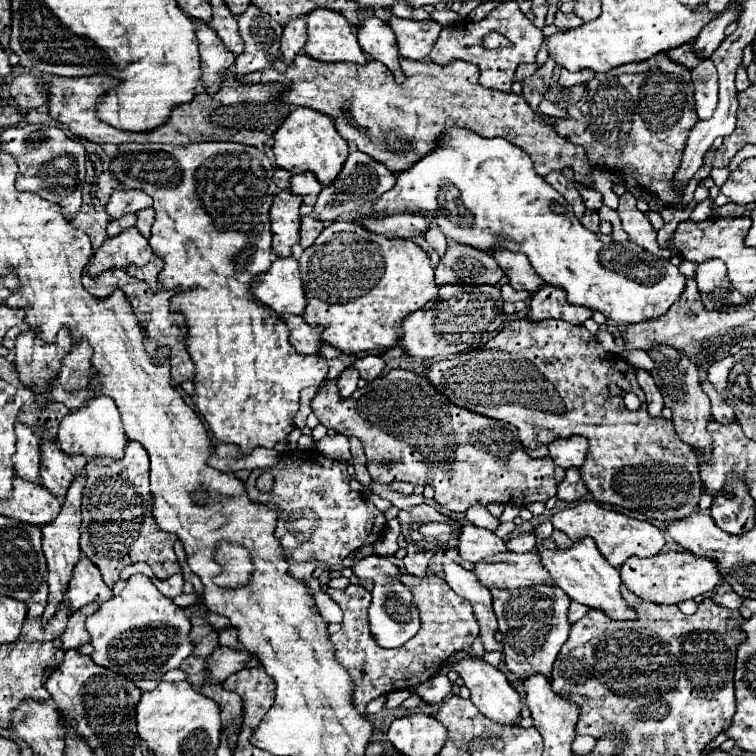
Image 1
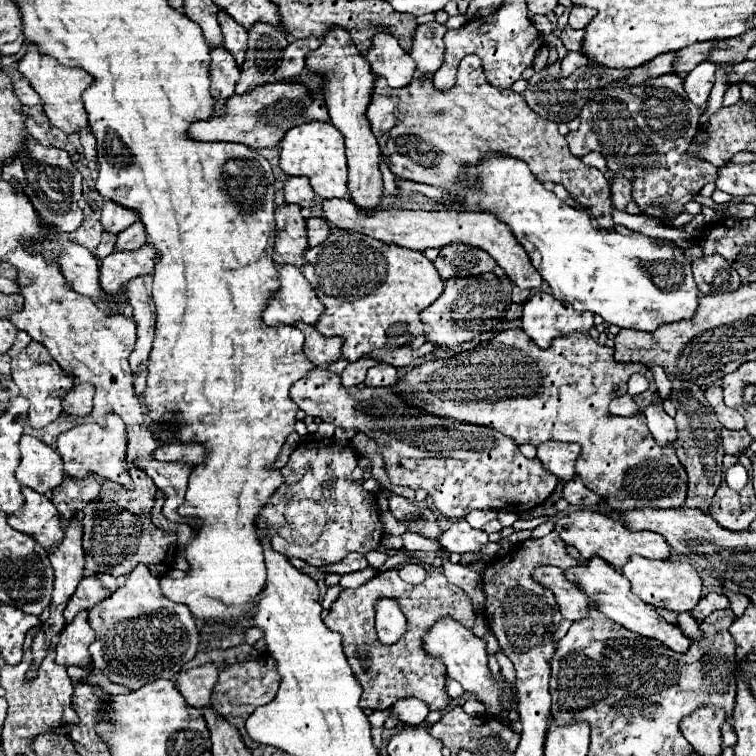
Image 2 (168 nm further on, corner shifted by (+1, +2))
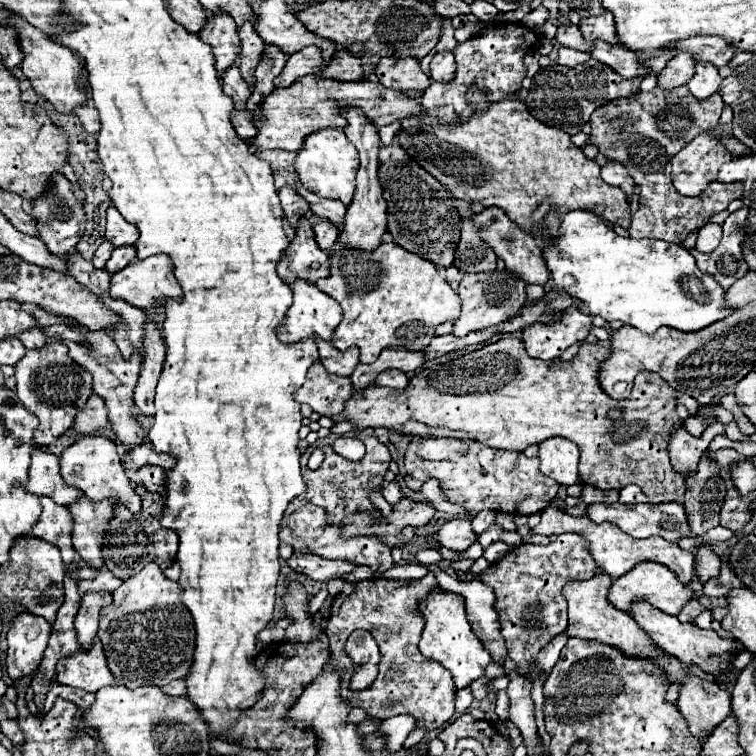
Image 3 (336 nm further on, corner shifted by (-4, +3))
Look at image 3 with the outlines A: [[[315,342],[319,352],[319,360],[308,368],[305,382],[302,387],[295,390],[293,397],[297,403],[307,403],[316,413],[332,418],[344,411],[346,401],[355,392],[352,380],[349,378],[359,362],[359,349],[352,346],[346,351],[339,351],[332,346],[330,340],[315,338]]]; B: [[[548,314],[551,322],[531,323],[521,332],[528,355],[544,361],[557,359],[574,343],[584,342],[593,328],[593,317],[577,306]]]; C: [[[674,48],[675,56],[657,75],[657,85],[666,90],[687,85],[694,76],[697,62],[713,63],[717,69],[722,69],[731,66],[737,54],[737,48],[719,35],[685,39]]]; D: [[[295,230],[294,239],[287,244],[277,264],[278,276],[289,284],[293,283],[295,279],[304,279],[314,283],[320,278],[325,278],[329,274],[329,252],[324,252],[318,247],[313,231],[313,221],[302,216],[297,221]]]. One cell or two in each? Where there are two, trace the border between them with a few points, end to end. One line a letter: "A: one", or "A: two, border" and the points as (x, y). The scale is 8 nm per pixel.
A: two, border (319, 359), (319, 362), (329, 372), (349, 377)
B: one
C: two, border (676, 52), (687, 50), (697, 61)
D: one

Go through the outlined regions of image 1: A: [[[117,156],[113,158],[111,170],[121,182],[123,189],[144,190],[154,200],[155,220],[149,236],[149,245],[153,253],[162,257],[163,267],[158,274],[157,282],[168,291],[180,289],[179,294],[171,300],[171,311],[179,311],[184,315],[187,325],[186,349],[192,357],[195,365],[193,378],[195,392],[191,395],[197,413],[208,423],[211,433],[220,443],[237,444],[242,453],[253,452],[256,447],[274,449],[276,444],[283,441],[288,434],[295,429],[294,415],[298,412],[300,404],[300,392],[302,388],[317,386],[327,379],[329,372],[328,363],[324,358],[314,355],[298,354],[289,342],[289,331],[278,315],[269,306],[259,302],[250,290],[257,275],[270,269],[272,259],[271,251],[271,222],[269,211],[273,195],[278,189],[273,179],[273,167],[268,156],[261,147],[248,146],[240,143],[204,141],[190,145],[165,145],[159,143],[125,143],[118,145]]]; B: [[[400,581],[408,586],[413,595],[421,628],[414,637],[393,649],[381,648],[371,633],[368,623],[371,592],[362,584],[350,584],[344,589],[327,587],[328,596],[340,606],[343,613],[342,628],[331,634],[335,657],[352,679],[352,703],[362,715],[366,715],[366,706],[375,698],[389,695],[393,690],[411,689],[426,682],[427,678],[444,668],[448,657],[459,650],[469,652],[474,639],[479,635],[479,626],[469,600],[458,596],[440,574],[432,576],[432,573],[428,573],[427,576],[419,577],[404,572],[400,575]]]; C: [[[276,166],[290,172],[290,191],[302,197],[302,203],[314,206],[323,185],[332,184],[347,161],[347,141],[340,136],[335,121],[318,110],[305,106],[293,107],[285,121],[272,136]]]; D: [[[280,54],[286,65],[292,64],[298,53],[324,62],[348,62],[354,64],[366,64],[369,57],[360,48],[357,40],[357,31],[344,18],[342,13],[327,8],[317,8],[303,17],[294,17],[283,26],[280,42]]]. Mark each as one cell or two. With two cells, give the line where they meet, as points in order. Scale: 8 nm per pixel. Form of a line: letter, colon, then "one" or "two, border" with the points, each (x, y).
A: one
B: one
C: two, border (291, 175), (309, 170), (323, 184)
D: two, border (303, 17), (306, 33), (306, 39), (302, 48), (303, 52)

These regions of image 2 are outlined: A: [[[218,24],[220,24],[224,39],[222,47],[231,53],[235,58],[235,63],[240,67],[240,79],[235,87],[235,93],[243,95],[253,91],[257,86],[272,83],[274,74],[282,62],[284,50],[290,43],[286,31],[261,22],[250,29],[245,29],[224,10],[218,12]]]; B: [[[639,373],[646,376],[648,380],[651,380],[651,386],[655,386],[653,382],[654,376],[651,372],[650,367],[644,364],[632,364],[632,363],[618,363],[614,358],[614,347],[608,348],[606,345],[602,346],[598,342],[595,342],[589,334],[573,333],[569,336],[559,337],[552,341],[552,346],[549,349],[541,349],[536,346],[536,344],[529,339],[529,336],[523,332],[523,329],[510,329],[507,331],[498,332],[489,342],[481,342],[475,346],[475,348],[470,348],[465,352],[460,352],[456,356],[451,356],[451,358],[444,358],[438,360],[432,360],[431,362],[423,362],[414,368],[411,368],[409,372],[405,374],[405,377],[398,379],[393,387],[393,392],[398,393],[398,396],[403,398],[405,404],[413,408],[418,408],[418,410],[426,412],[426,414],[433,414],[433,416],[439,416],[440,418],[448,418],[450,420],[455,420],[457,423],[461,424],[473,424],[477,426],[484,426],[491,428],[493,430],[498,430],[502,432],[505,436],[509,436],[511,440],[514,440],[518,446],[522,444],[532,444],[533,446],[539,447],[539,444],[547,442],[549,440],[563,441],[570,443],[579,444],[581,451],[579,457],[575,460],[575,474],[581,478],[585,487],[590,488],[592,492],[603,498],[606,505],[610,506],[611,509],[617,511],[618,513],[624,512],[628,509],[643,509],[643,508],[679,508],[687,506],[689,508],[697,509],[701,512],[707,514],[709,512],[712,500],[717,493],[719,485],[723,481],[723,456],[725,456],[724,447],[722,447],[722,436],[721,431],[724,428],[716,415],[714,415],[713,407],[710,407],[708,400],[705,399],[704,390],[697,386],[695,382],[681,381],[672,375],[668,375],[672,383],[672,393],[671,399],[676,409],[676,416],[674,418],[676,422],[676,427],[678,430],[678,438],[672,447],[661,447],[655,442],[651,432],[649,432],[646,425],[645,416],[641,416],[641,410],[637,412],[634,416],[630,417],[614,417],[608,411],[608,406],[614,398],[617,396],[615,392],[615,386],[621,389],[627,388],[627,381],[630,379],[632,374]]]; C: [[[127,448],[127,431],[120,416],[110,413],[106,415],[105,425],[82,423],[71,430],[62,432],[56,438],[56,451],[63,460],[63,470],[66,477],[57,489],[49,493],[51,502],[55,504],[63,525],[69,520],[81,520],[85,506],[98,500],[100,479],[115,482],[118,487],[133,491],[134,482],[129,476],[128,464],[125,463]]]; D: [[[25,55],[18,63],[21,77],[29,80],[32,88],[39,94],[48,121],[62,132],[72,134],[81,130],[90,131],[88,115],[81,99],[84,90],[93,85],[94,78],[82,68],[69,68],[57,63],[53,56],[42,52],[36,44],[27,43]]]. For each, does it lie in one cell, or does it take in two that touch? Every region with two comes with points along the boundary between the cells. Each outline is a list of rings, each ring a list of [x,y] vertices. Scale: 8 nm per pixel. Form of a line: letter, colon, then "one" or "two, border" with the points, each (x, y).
A: two, border (248, 29), (246, 52), (240, 67)
B: two, border (672, 447), (686, 473), (684, 505)
C: two, border (66, 477), (70, 476), (79, 480), (93, 475), (98, 480)
D: one

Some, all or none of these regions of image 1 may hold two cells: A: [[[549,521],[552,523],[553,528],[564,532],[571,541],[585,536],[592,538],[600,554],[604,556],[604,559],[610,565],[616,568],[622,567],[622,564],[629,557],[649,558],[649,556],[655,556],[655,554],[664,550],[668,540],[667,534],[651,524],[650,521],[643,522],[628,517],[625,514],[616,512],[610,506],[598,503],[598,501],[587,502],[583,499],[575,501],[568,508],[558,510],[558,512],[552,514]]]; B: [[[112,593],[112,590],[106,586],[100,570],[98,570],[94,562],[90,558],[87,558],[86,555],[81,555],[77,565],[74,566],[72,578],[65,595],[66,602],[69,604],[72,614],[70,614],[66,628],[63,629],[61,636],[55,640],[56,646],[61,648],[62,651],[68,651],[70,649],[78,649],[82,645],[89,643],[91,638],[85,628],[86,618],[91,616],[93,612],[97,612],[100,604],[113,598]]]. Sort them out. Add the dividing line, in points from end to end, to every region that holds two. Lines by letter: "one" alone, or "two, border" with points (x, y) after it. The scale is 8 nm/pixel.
A: one
B: two, border (99, 604), (97, 602), (86, 603), (72, 611)

